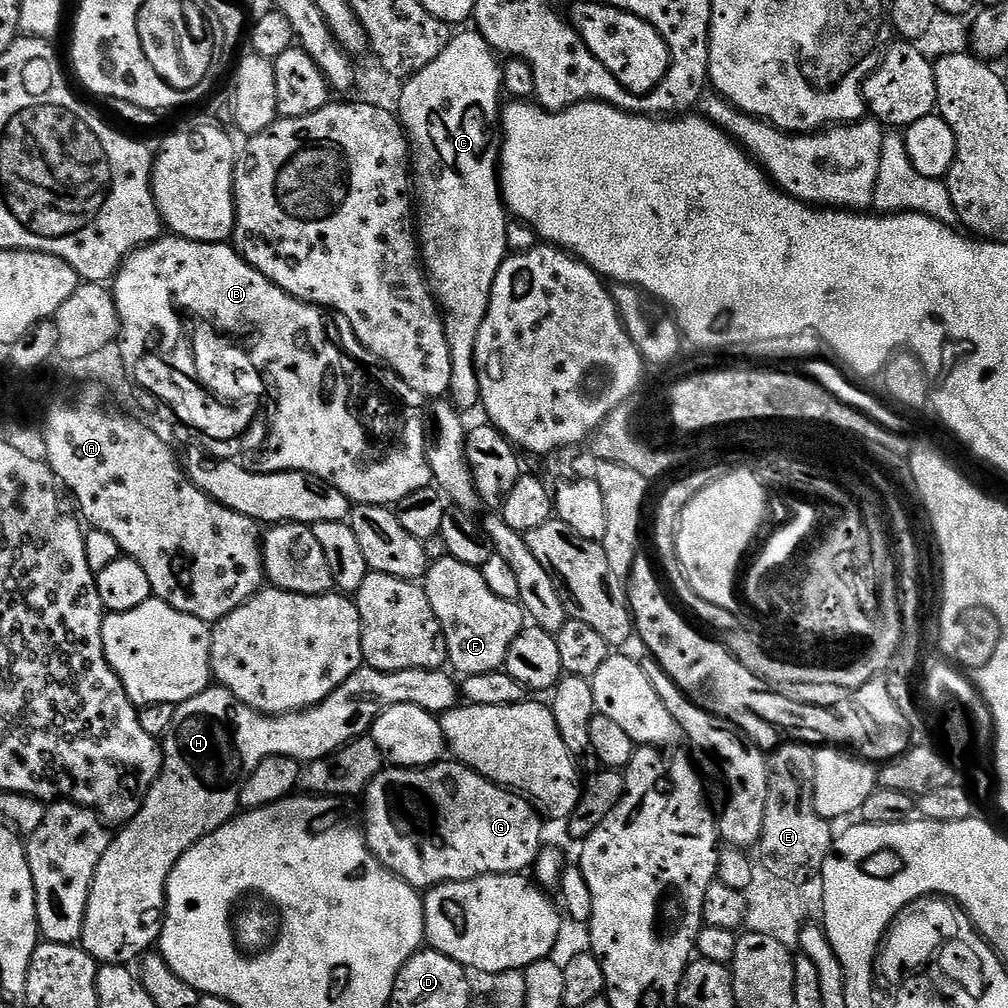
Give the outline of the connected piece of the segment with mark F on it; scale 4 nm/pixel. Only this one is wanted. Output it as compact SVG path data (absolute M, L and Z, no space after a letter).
M453 556L429 563L422 587L438 618L448 647L448 664L460 671L461 677L499 672L510 650L510 642L526 626L526 613L517 601L498 598L486 586L483 571L475 564L458 562Z

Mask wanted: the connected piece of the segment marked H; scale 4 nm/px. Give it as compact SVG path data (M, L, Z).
M361 666L354 674L350 674L350 678L346 678L344 684L338 686L338 690L334 690L334 694L330 694L330 698L326 698L321 704L316 704L312 708L303 708L301 712L285 712L283 716L270 716L263 712L257 712L250 705L240 701L230 690L219 686L210 686L202 694L185 700L183 704L177 707L176 727L172 729L170 735L167 737L166 743L163 745L164 765L158 774L158 778L152 783L148 793L145 794L138 814L134 814L134 818L117 831L120 832L117 836L115 833L109 839L106 854L102 854L102 862L98 862L98 870L94 870L94 882L90 886L90 902L86 902L86 922L82 926L82 934L79 938L79 943L82 945L84 951L89 952L96 959L97 965L122 964L128 966L133 962L139 961L159 941L160 932L164 928L164 913L168 910L168 879L174 870L174 866L178 862L178 858L182 858L182 854L186 854L186 850L190 850L190 846L194 846L201 838L209 836L211 832L218 830L223 824L228 823L233 816L237 815L238 809L240 808L240 788L246 782L246 778L250 778L250 774L254 774L254 770L258 770L258 762L262 762L268 756L289 756L301 762L326 758L330 753L339 750L339 748L345 748L352 740L359 740L361 736L365 735L371 729L372 723L390 706L413 704L414 706L422 706L422 710L426 710L427 712L437 714L446 713L451 708L457 707L458 704L457 681L455 684L446 673L447 671L439 668L379 672L373 668Z

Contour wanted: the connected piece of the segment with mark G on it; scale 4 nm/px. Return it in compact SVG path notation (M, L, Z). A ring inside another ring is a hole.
M448 763L431 764L428 768L388 766L374 777L368 789L362 793L362 831L368 848L385 868L417 890L449 884L451 880L473 880L479 876L507 872L527 873L535 865L545 843L545 821L541 813L531 800L490 783L485 776L479 776L465 764Z

